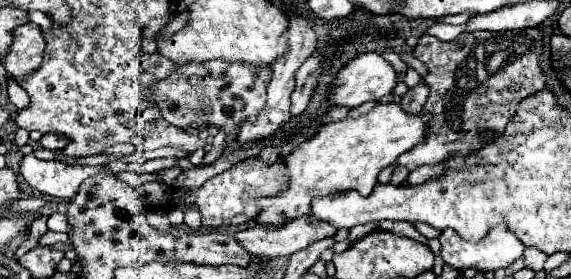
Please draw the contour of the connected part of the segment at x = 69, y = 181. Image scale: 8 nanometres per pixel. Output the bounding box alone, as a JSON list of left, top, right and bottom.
[20,155,118,199]

